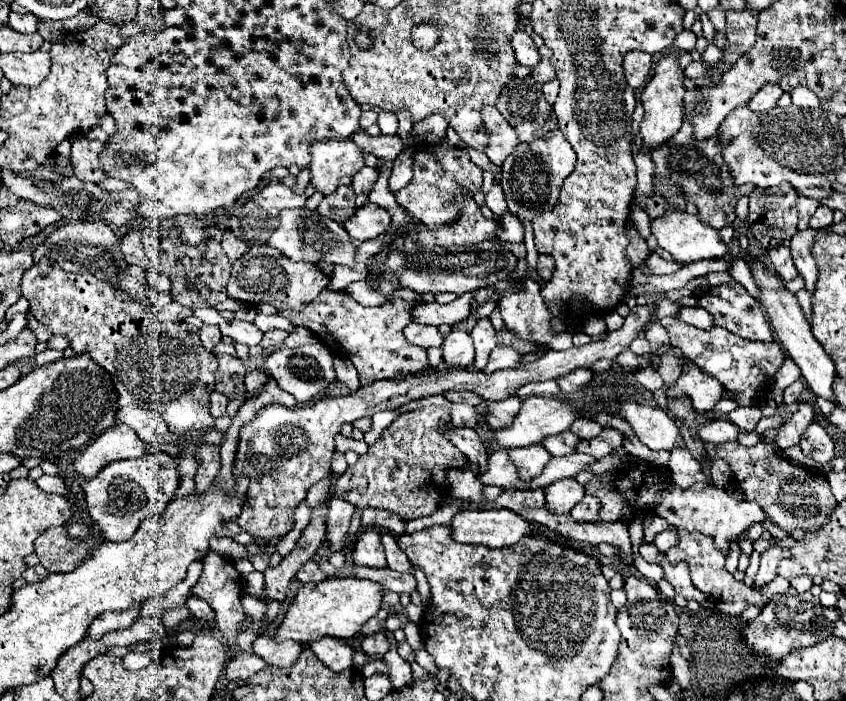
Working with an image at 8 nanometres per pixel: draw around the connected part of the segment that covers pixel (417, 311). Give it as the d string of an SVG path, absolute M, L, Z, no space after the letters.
M464 292L450 304L438 304L438 302L416 304L412 310L412 320L420 324L432 324L432 326L442 326L442 324L454 326L468 318L474 306L474 296L476 292Z

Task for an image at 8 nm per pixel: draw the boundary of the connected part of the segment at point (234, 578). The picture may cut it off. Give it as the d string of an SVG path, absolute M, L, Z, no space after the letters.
M208 552L210 556L204 558L204 570L202 570L202 576L200 580L196 582L196 586L192 588L192 594L206 600L214 612L216 612L216 628L220 632L220 636L226 640L226 644L230 648L236 646L236 636L242 632L242 622L244 622L244 610L242 610L242 604L240 604L240 596L242 596L242 576L238 574L238 570L234 568L232 560L216 554L216 552Z

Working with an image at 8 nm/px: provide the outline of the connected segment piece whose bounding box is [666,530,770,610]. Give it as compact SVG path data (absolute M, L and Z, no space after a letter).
M676 530L676 532L678 532L678 544L672 546L672 548L666 552L666 558L668 558L672 564L684 560L684 562L688 564L688 568L690 568L690 578L692 578L694 586L696 586L700 592L708 594L708 596L714 598L716 602L720 602L720 600L730 600L730 598L734 598L734 596L740 596L740 598L744 598L750 606L756 606L756 608L760 608L760 610L770 602L770 598L764 596L764 594L760 592L760 588L756 588L756 586L746 586L744 582L736 580L734 574L730 574L730 572L724 568L724 564L726 564L726 552L722 552L720 548L716 548L716 546L714 546L714 540L712 540L710 536L704 536L704 534L700 534L700 532L686 532L686 530Z

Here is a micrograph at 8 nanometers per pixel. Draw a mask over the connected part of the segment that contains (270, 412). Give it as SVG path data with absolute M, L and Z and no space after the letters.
M634 306L630 314L624 320L624 326L616 332L608 332L606 338L570 348L564 352L548 350L546 356L538 358L532 364L522 364L518 368L510 370L496 370L492 374L484 374L480 370L448 370L432 376L412 376L402 382L372 382L368 386L360 386L354 394L340 396L340 398L322 398L308 406L298 406L294 410L288 410L280 404L264 406L256 416L254 422L248 422L240 430L238 440L238 454L236 454L236 466L240 468L248 478L248 496L246 504L242 508L242 514L238 516L238 526L246 530L248 534L260 536L264 540L270 540L274 536L284 536L294 526L294 508L304 500L308 494L308 488L316 484L316 480L322 480L330 472L330 458L334 452L334 436L340 432L342 424L352 424L354 420L362 416L372 416L378 410L396 408L398 404L404 404L406 400L424 398L430 394L444 394L448 390L472 390L480 394L484 400L504 400L508 396L514 396L520 386L528 382L538 380L550 380L570 374L576 368L590 368L594 362L604 358L616 358L624 348L630 346L630 342L646 328L646 324L652 320L652 308L650 306Z

